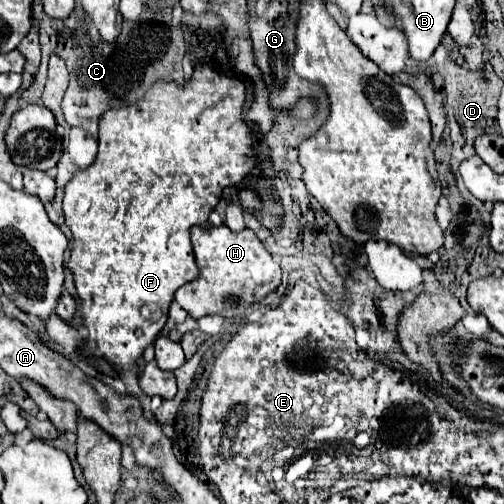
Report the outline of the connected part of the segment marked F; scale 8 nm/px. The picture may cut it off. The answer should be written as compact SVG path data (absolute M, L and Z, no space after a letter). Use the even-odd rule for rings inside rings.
M197 64L193 70L193 76L189 82L177 84L173 80L159 80L151 86L145 96L129 106L119 106L113 110L107 110L101 120L99 120L99 154L95 162L83 170L77 170L69 184L65 186L65 198L63 198L63 216L65 224L73 232L73 250L71 250L71 260L69 268L73 270L75 276L75 288L81 300L81 316L83 324L89 330L89 336L85 340L85 346L81 348L83 358L105 358L113 366L129 368L135 364L135 360L143 354L143 350L157 340L161 334L165 322L167 322L167 312L169 304L173 300L173 294L179 286L191 282L197 278L197 264L195 256L191 250L191 240L189 240L189 230L193 224L207 222L209 214L217 206L223 188L239 184L259 162L259 154L253 148L253 138L251 138L251 126L245 120L243 106L245 106L247 90L243 80L236 77L229 77L222 72L210 67L207 64Z

